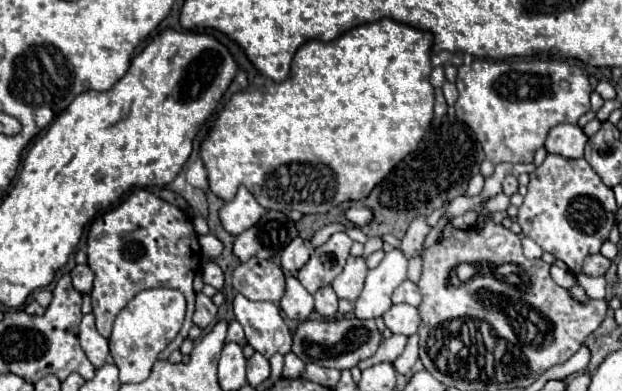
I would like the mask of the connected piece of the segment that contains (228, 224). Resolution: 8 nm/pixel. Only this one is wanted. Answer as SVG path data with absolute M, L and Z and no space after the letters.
M241 185L235 199L223 203L223 207L219 209L219 219L227 233L239 235L245 229L253 227L265 213L267 211L257 203L257 199Z

